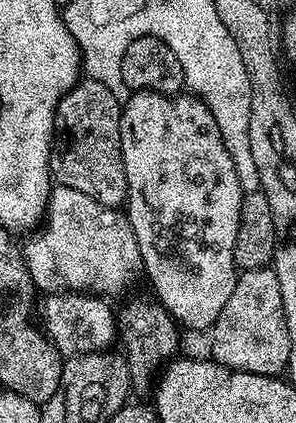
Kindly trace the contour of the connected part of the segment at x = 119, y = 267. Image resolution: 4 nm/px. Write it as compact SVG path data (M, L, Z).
M58 185L51 187L42 228L37 229L32 236L25 246L23 244L22 255L25 267L32 277L33 287L37 291L44 290L45 295L61 292L91 292L96 296L120 294L135 284L136 273L139 275L142 270L138 240L134 236L134 228L130 228L127 213L120 208L98 204L98 200L90 200L90 196L77 192L75 188Z

